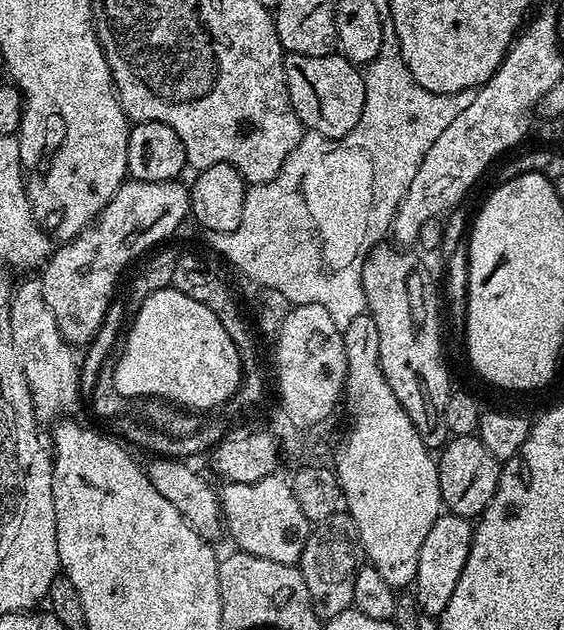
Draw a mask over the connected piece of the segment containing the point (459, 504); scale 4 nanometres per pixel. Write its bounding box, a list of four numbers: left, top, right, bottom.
[436,435,502,518]

